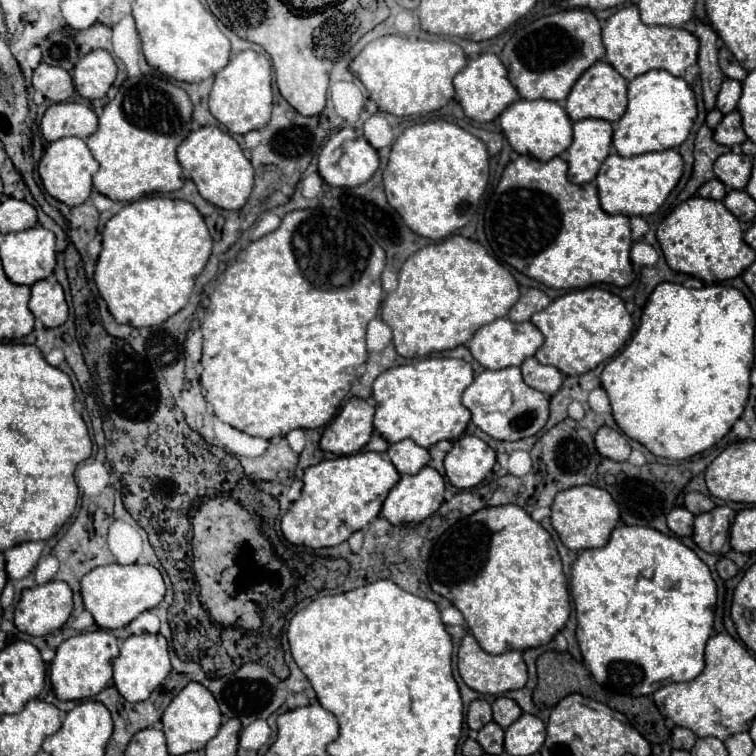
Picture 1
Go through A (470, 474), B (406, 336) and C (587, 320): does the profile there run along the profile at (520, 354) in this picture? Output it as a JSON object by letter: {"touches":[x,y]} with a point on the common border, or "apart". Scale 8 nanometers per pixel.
{"A":"apart","B":{"touches":[484,325]},"C":{"touches":[542,335]}}

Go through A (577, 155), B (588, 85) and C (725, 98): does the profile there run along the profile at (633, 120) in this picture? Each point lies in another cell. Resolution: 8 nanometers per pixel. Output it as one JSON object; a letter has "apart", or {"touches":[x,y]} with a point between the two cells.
{"A":{"touches":[612,138]},"B":{"touches":[627,102]},"C":"apart"}

